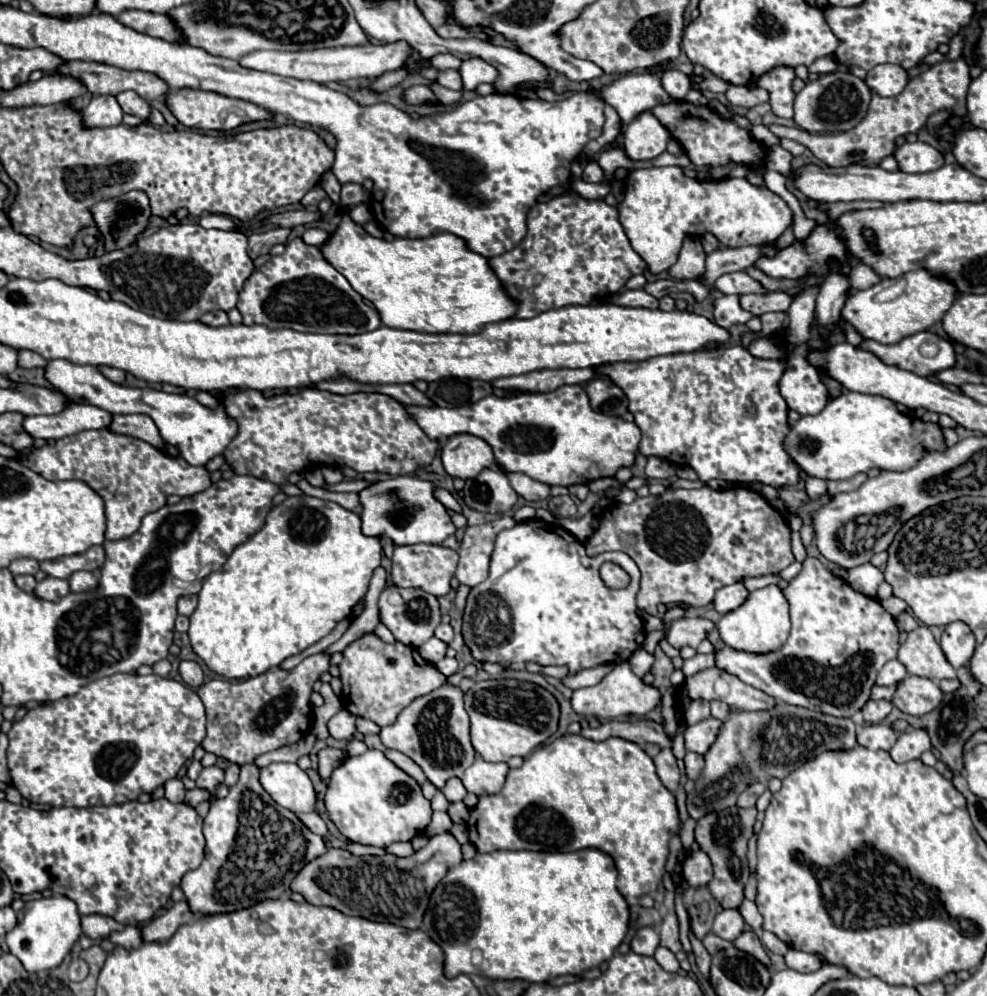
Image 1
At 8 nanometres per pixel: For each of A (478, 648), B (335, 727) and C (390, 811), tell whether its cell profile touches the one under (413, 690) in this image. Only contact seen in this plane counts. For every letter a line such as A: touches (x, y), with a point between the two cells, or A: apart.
A: apart
B: touches (349, 711)
C: apart

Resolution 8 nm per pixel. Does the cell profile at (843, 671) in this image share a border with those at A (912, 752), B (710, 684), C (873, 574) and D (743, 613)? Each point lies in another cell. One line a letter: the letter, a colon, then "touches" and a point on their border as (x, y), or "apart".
A: apart
B: touches (746, 683)
C: touches (858, 592)
D: touches (777, 648)

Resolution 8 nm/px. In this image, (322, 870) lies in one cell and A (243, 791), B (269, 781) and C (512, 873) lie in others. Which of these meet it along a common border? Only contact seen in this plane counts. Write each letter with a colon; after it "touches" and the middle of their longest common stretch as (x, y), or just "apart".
A: touches (303, 866)
B: apart
C: touches (434, 889)

